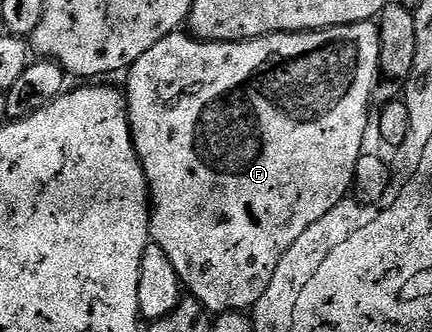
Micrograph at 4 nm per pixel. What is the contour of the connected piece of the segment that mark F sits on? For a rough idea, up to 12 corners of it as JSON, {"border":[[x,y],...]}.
{"border":[[374,22],[126,72],[154,246],[247,313],[353,187]]}

